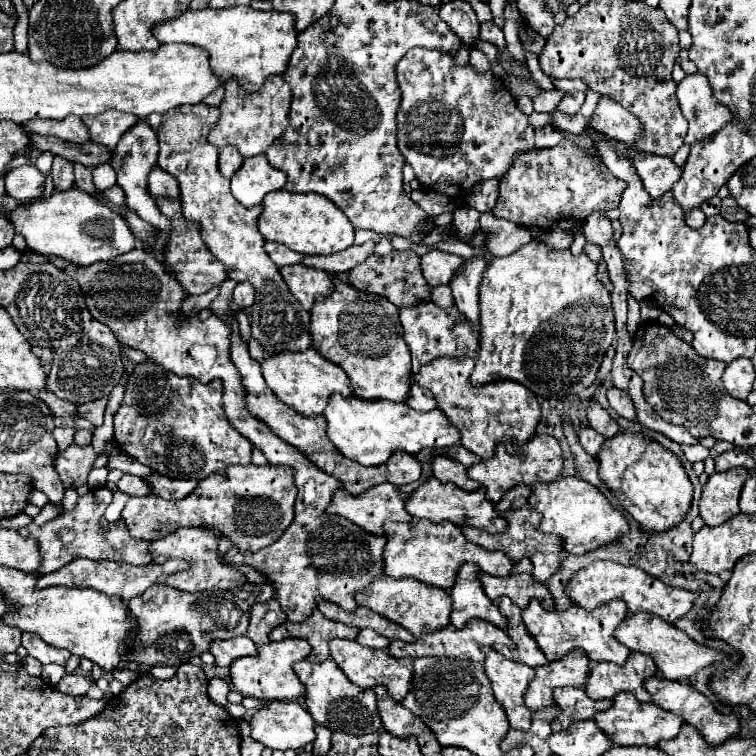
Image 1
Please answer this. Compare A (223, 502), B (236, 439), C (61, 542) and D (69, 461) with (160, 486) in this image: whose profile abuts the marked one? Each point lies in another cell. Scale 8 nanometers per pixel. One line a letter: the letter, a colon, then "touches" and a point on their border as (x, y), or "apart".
A: touches (175, 499)
B: touches (175, 478)
C: apart
D: apart

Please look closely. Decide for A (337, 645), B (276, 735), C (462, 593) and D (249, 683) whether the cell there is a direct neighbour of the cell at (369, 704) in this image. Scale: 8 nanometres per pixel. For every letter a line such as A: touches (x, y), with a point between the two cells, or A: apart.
A: touches (346, 675)
B: touches (310, 714)
C: apart
D: touches (297, 676)

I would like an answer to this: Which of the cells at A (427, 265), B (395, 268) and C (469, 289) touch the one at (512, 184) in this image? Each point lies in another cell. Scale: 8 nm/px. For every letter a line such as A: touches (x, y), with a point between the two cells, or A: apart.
A: apart
B: apart
C: apart

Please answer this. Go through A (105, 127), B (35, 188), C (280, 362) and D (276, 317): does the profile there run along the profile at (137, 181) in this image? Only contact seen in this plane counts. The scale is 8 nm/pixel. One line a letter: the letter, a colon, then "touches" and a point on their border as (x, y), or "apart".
A: touches (124, 135)
B: apart
C: apart
D: touches (158, 146)

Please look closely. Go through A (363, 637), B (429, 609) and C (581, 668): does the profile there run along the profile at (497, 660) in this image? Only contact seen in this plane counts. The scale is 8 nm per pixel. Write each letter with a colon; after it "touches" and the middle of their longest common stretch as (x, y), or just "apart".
A: apart
B: apart
C: touches (525, 690)

